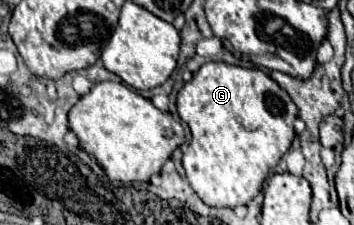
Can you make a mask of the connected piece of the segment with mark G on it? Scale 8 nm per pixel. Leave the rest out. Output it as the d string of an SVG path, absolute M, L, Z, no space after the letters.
M206 62L190 82L182 86L178 92L178 114L190 126L192 142L184 152L182 166L186 170L186 178L196 194L208 206L228 206L234 208L238 204L248 204L264 184L270 168L274 168L282 154L290 148L296 132L294 132L294 118L298 110L288 98L288 92L280 88L266 72L260 68L244 68L232 66L226 62Z

